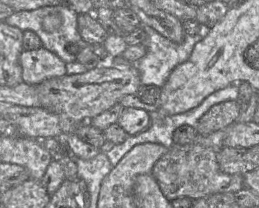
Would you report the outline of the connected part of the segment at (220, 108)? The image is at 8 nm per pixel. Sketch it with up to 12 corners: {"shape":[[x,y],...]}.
{"shape":[[237,100],[217,103],[199,119],[195,130],[208,135],[235,123]]}

